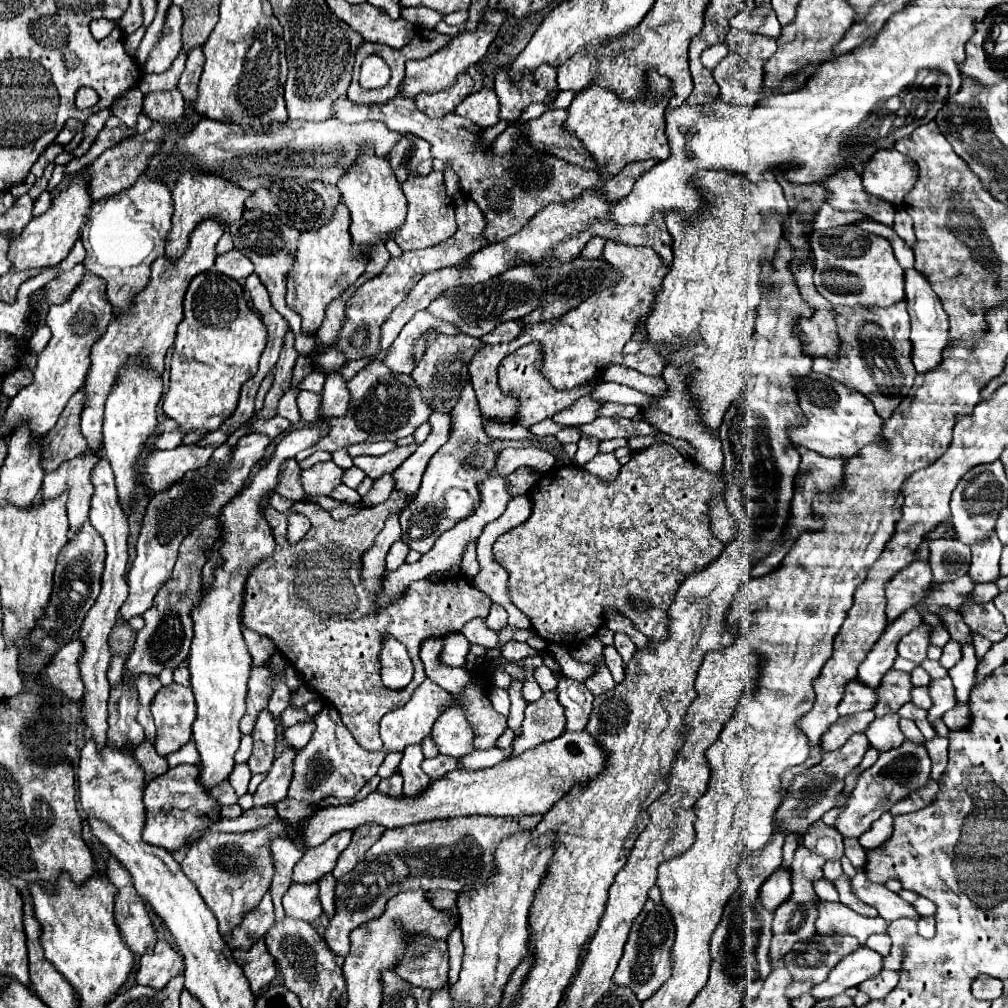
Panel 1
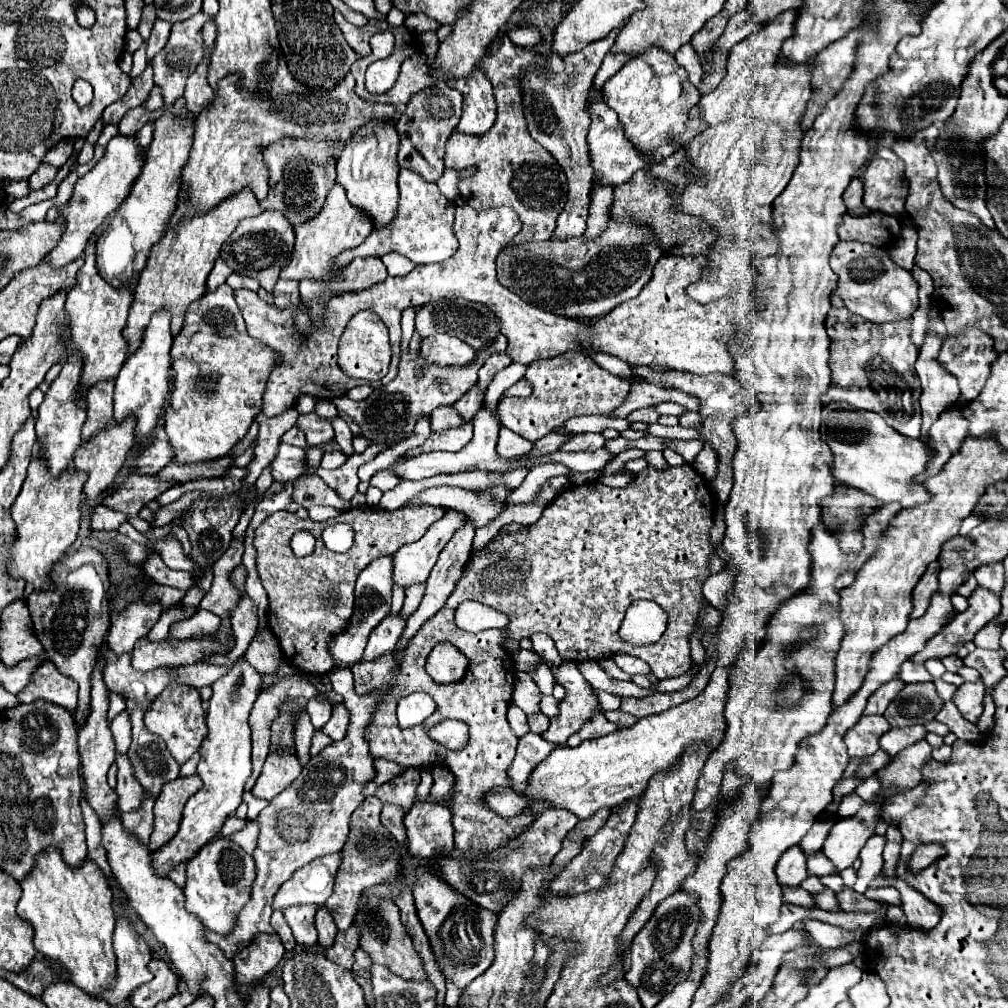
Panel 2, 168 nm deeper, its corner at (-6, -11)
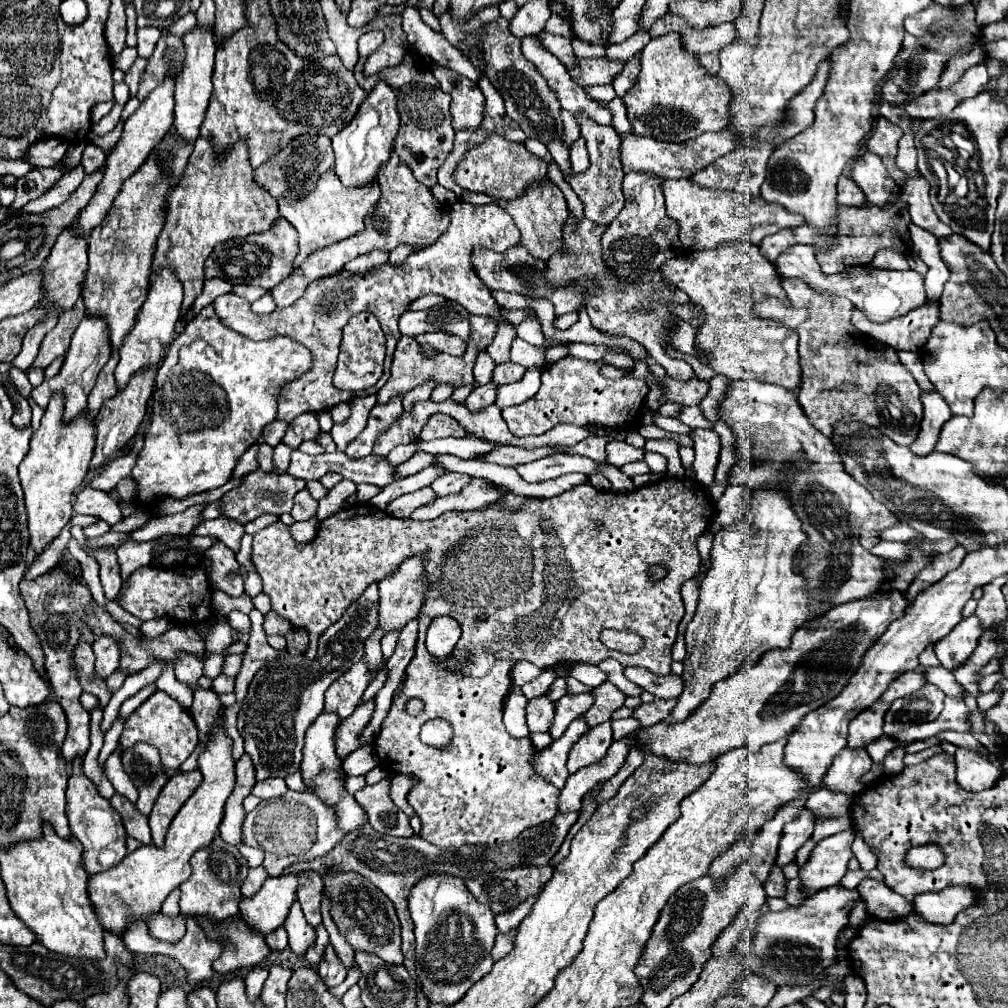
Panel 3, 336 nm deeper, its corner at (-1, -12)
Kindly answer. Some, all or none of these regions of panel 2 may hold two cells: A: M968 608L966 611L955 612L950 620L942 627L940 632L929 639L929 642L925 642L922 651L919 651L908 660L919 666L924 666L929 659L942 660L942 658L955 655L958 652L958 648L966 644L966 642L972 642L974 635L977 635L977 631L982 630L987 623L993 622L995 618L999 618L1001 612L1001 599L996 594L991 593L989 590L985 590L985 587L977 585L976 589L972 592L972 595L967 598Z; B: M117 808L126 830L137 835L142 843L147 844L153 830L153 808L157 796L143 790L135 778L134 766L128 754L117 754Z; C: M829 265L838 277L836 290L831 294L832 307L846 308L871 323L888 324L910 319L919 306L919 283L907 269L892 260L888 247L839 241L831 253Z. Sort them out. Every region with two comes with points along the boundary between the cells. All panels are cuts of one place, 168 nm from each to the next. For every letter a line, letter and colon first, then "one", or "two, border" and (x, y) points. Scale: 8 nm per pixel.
A: one
B: two, border (143, 790), (140, 805), (136, 809), (120, 813)
C: one

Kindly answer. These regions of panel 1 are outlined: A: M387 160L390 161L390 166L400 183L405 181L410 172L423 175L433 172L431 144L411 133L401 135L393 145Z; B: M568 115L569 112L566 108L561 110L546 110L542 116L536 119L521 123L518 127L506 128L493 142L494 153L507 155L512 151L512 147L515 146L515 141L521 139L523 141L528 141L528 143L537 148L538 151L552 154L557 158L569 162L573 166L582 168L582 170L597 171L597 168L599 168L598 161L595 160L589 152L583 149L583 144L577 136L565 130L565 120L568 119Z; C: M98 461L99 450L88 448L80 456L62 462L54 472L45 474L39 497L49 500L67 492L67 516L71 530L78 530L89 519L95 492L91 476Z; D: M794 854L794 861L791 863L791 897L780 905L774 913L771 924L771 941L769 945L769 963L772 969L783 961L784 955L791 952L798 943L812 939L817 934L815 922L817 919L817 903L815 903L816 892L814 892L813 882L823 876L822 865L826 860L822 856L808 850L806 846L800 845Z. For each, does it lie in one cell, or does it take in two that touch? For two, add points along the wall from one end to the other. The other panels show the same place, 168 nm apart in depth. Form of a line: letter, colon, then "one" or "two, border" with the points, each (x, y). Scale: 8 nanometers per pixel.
A: one
B: one
C: one
D: one

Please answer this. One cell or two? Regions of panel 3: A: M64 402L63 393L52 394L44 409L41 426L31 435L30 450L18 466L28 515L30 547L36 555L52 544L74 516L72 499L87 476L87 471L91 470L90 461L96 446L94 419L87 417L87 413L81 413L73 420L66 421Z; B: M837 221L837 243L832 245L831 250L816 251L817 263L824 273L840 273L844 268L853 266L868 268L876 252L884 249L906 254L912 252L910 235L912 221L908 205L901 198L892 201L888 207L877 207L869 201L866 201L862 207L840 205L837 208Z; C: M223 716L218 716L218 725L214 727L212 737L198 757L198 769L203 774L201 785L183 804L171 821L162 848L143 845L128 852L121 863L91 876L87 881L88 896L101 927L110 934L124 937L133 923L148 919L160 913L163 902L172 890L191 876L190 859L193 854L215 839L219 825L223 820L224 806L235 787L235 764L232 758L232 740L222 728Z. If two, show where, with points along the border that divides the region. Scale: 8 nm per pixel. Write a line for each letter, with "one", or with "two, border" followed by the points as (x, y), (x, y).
A: one
B: one
C: one

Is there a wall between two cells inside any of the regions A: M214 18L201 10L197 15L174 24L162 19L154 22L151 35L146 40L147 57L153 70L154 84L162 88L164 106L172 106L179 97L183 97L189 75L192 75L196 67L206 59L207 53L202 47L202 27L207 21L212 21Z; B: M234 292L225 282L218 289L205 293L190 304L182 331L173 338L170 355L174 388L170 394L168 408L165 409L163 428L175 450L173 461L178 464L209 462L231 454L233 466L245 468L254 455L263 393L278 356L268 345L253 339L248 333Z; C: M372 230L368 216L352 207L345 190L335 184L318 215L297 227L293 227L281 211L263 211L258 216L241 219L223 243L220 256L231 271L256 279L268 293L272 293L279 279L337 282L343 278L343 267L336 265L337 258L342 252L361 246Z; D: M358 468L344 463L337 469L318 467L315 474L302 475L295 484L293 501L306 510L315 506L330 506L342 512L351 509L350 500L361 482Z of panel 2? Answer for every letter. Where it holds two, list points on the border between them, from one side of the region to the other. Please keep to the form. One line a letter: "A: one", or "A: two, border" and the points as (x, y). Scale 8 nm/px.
A: two, border (172, 23), (165, 44), (149, 60)
B: two, border (257, 419), (251, 423), (247, 433), (233, 445), (230, 450), (231, 453)
C: two, border (293, 227), (295, 235), (293, 247), (290, 252), (289, 261), (278, 273), (279, 278)
D: two, border (315, 474), (332, 487), (349, 501)

